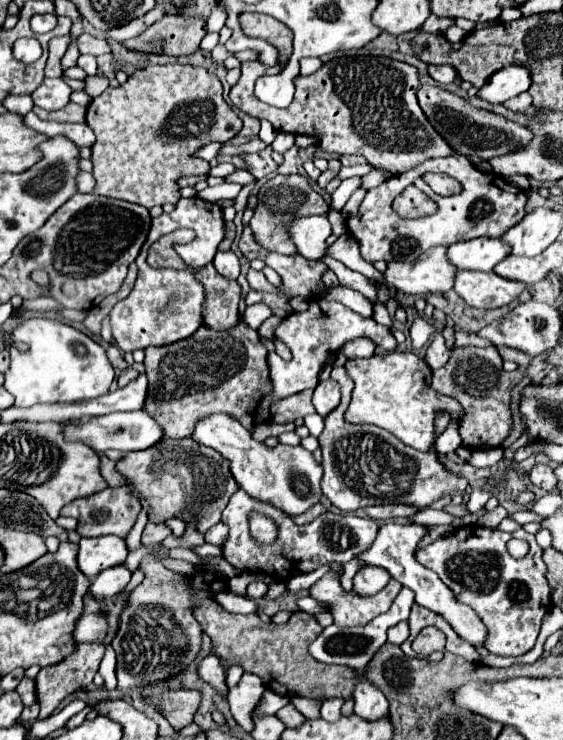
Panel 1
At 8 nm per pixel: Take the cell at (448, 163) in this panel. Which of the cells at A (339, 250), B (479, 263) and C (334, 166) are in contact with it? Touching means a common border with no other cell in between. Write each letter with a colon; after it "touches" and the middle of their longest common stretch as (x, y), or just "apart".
A: touches (358, 248)
B: touches (474, 238)
C: apart

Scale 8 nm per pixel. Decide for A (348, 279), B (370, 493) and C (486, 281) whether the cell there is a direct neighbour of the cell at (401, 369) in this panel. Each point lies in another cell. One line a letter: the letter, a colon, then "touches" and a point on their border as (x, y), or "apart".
A: apart
B: touches (350, 394)
C: apart

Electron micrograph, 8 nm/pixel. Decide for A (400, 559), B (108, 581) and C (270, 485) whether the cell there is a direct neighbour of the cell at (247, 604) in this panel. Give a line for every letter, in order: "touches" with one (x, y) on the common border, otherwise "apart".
A: apart
B: apart
C: apart

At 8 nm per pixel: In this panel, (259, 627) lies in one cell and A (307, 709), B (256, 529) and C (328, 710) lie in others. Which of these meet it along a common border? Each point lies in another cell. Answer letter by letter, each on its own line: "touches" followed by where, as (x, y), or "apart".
A: touches (306, 696)
B: apart
C: touches (334, 696)

